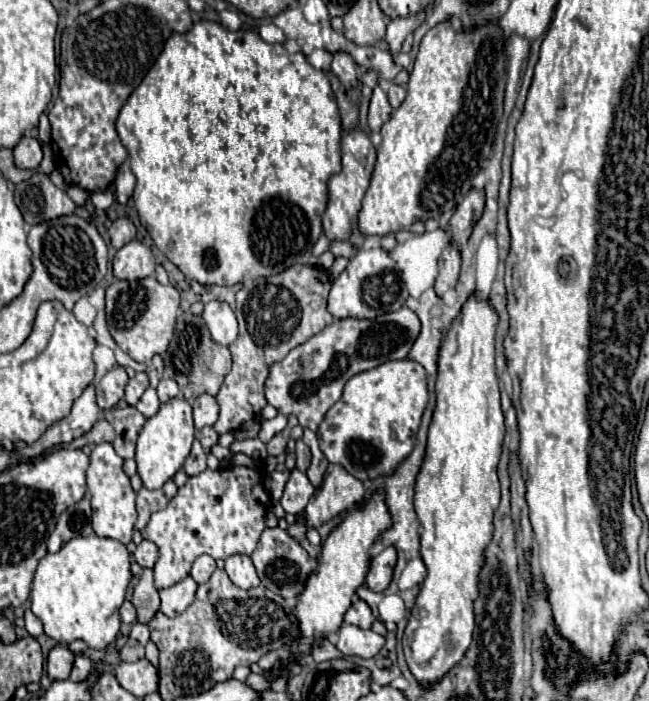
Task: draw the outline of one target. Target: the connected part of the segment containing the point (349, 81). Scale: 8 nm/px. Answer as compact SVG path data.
M335 53L333 55L333 63L331 63L331 71L339 77L339 81L343 85L355 87L357 85L357 73L355 73L355 61L351 59L351 55L347 53Z

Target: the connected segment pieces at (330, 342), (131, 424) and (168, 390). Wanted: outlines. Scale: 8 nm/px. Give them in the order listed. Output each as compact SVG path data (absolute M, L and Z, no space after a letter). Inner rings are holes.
M409 307L383 313L375 319L335 319L327 329L291 349L283 361L271 367L265 381L265 397L279 413L295 415L301 427L317 431L327 409L339 401L345 383L353 375L373 369L385 361L405 359L419 331L419 317Z
M119 405L119 407L107 409L107 411L103 411L103 417L113 425L115 433L117 433L115 441L113 441L117 455L123 459L133 459L135 441L145 423L145 417L131 405Z
M163 379L159 383L159 387L157 387L157 395L159 395L161 403L167 403L169 399L179 395L179 387L177 387L177 383L173 379Z

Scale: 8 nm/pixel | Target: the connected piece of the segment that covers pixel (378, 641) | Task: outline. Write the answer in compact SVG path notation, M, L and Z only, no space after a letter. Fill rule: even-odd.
M343 623L337 633L339 633L337 649L343 655L357 655L357 657L369 659L369 657L375 657L385 645L385 637L373 633L371 629L361 629L361 627Z

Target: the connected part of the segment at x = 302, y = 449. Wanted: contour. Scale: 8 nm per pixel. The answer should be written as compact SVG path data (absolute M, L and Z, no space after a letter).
M301 439L295 445L295 455L297 455L297 469L305 473L307 467L309 467L309 461L311 461L311 451L309 451L309 447Z

